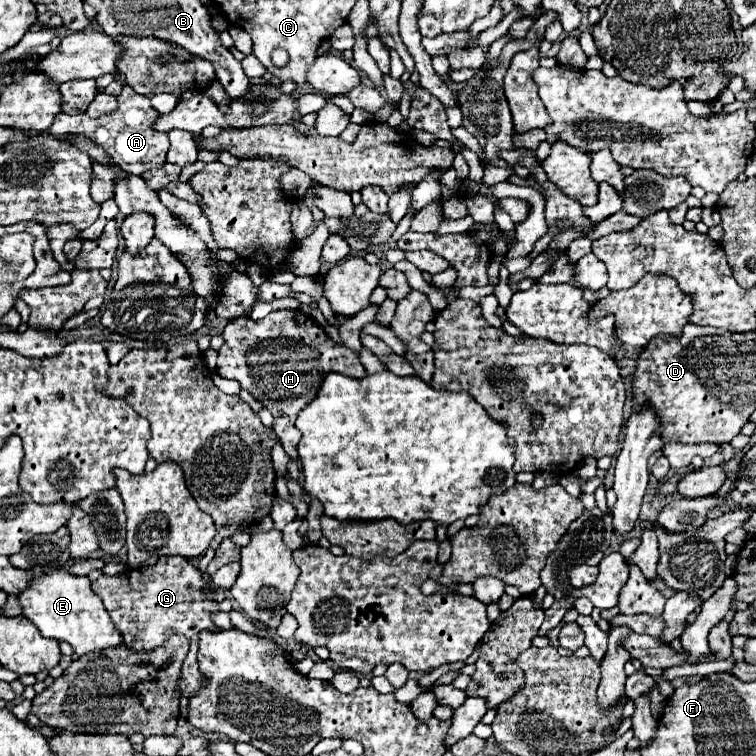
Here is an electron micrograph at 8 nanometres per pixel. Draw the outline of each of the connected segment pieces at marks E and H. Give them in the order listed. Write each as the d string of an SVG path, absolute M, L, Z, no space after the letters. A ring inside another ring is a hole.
M53 569L49 573L33 575L29 587L23 589L17 595L17 599L23 609L23 615L37 625L43 637L67 641L77 655L103 651L107 647L115 647L123 643L119 631L109 619L109 613L101 597L93 593L91 581L87 577L73 575L67 569Z
M299 309L273 311L267 317L253 321L249 317L237 317L227 323L223 331L225 343L219 349L217 373L225 379L237 379L241 389L249 391L259 403L263 403L275 423L273 431L277 433L285 453L291 461L299 461L297 443L301 439L299 429L295 427L295 419L299 409L315 399L323 379L331 371L345 373L347 377L363 377L367 371L359 361L359 355L345 345L335 343L321 325L317 325L311 317L303 315ZM277 353L319 353L315 359L279 359L271 357Z

